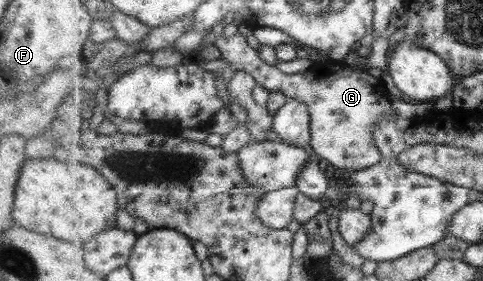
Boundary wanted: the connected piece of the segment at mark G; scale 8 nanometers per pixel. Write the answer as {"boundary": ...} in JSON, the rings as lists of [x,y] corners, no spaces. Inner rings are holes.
{"boundary":[[[240,33],[225,37],[219,35],[214,43],[233,69],[245,71],[256,78],[258,84],[267,91],[284,92],[291,99],[307,103],[311,115],[310,146],[320,157],[325,158],[339,170],[361,172],[382,161],[382,152],[374,141],[374,126],[381,117],[395,114],[392,96],[385,88],[381,77],[353,69],[343,62],[314,62],[305,71],[284,74],[275,65],[267,64],[258,49],[251,48],[247,38]]]}

